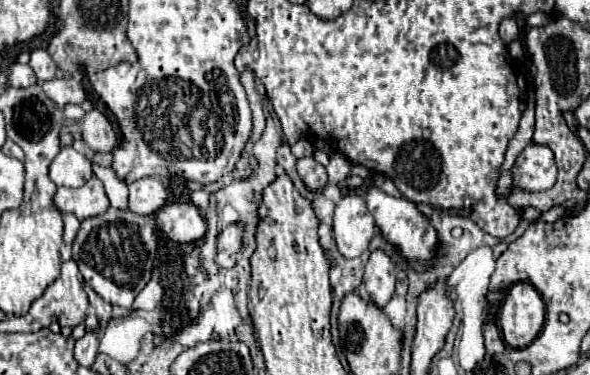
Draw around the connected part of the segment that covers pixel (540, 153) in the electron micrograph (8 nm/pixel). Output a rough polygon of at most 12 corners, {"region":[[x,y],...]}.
{"region":[[528,145],[514,163],[514,185],[550,189],[556,181],[552,151]]}

